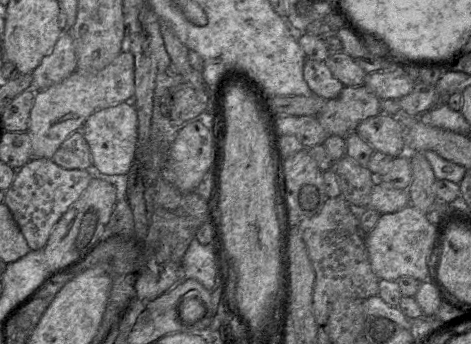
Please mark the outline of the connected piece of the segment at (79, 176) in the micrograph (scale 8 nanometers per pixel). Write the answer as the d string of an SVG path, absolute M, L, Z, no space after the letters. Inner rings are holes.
M48 158L31 159L16 170L12 184L5 191L3 203L11 211L30 250L44 248L55 224L80 197L94 174L93 170L62 168Z

